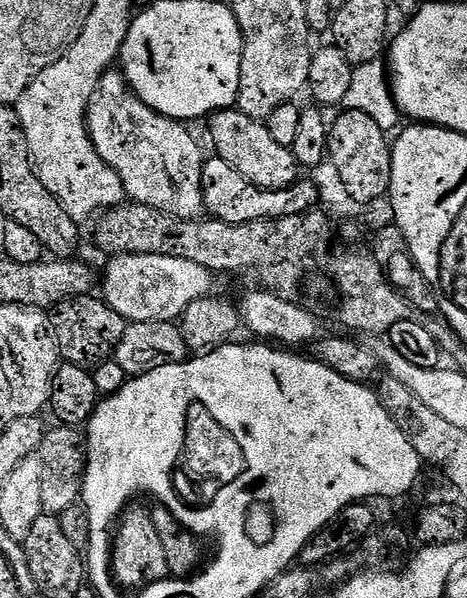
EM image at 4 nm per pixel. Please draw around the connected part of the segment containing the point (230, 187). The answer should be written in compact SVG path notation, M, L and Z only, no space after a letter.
M220 158L206 159L201 165L201 189L205 212L214 220L228 224L247 224L260 220L279 220L312 212L319 204L319 191L312 179L301 178L290 188L260 188L244 180L227 162Z

